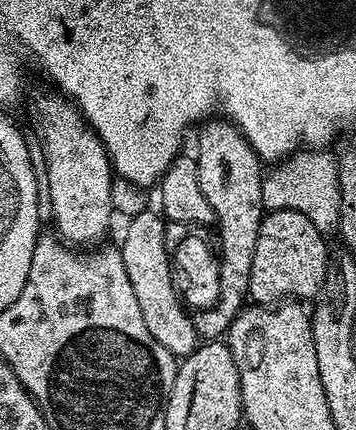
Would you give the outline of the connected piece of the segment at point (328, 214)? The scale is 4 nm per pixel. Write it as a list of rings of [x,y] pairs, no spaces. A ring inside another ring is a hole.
[[[298,150],[284,160],[274,163],[262,179],[263,202],[268,211],[299,210],[299,214],[307,214],[311,222],[323,234],[332,233],[339,218],[339,170],[337,158],[329,150]]]

